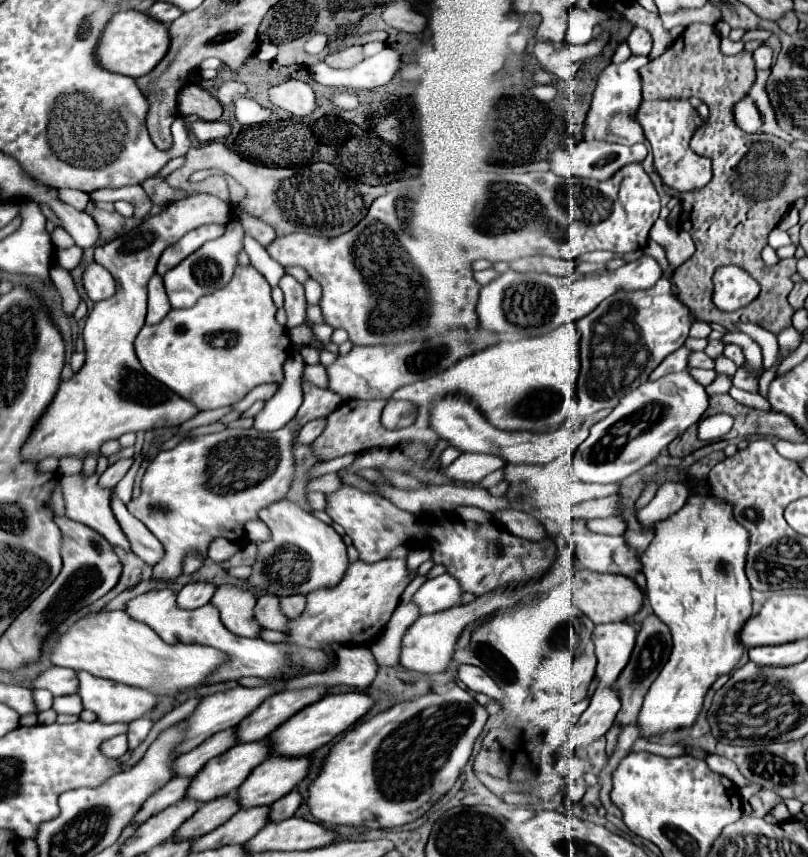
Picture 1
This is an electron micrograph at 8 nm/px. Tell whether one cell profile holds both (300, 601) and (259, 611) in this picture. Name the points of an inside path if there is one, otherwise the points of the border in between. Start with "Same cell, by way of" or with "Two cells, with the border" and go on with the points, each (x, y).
Two cells, with the border (279, 597), (279, 603), (282, 612), (289, 619)

